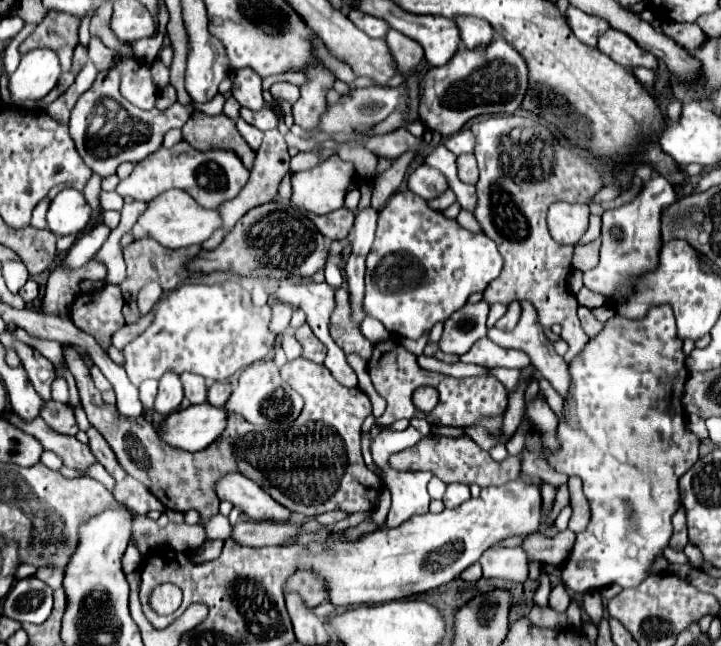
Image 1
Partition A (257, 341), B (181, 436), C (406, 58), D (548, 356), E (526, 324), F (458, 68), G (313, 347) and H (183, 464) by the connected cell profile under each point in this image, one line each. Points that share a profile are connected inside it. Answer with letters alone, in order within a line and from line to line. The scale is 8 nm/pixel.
A
B
C
D E
F
G
H

